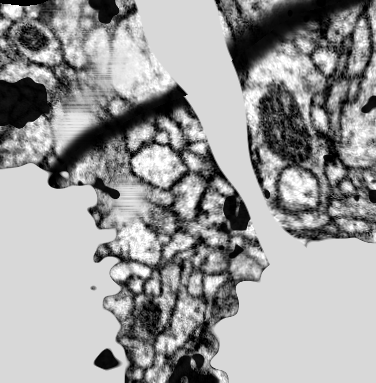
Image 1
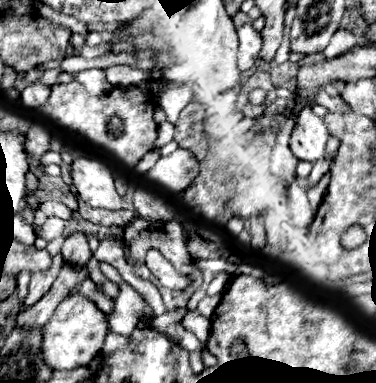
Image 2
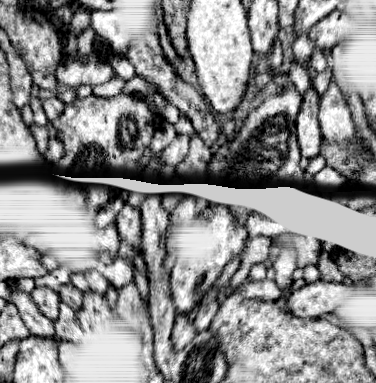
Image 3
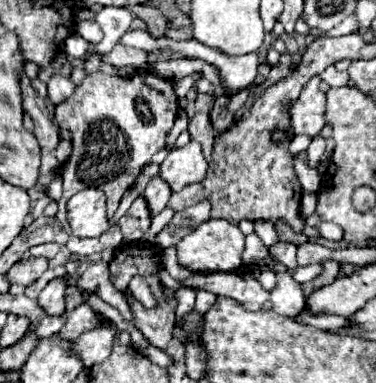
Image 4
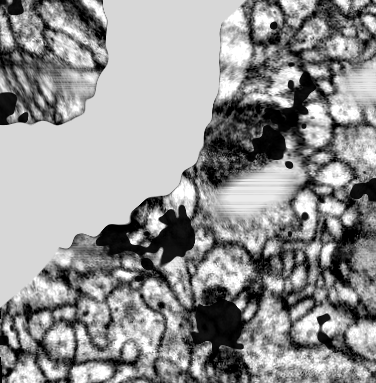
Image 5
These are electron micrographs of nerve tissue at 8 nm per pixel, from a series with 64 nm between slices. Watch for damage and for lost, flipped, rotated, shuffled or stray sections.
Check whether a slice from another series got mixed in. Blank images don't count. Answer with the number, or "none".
none

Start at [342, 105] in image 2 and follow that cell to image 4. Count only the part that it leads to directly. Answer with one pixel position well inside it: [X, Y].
[337, 80]

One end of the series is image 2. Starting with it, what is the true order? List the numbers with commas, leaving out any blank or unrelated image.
2, 4, 1, 3, 5

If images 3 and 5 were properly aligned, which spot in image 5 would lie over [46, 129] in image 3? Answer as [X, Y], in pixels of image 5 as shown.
[51, 113]

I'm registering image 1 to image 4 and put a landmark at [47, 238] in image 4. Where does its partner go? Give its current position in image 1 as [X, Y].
[353, 213]

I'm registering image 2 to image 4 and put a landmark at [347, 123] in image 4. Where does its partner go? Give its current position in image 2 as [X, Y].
[343, 153]

